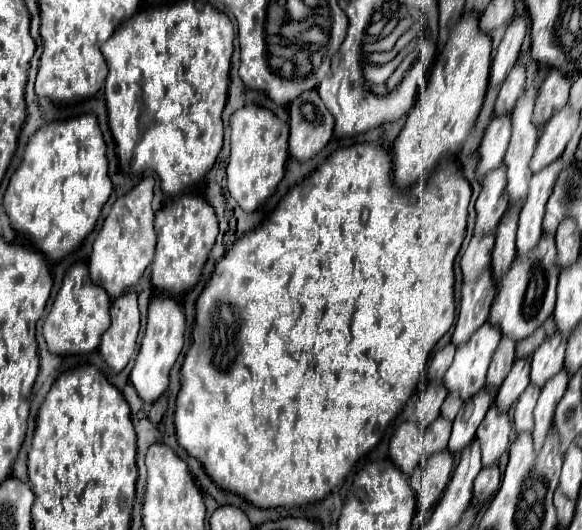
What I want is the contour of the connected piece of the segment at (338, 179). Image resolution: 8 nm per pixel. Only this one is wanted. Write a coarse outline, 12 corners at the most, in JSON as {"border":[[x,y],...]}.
{"border":[[333,152],[197,298],[177,440],[319,502],[455,320],[471,186]]}

